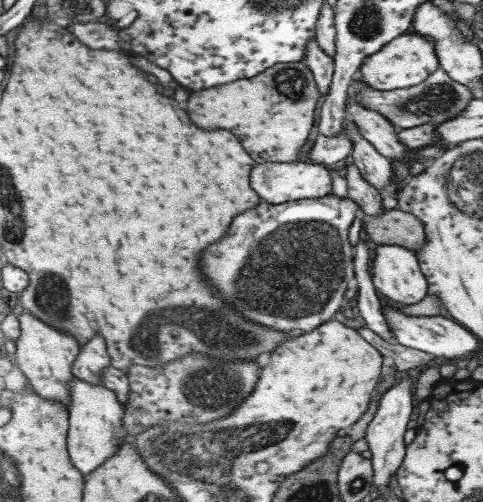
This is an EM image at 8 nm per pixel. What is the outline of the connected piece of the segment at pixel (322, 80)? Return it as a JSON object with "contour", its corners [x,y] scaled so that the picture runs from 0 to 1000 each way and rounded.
{"contour":[[[650,72],[636,82],[631,112],[623,122],[644,141],[658,187],[673,193],[687,153],[687,116],[679,114],[654,88]]]}

